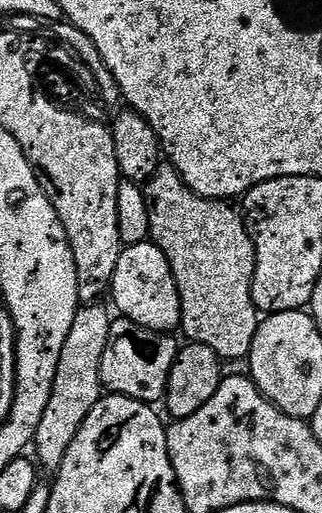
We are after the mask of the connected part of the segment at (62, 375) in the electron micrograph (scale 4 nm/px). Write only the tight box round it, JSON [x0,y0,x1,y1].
[35,302,114,470]

